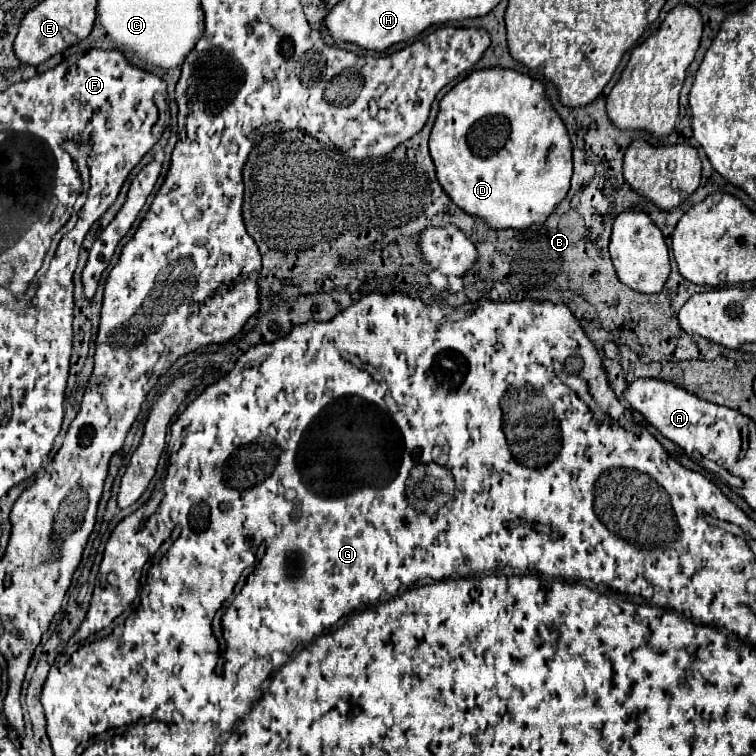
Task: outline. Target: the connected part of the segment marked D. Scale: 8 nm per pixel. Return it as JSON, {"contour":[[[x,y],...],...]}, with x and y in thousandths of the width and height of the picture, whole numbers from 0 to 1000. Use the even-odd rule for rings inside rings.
{"contour":[[[643,90],[643,93],[630,93],[611,108],[606,108],[585,132],[582,132],[582,146],[574,161],[574,169],[569,175],[569,206],[577,220],[577,233],[582,238],[582,246],[593,259],[598,259],[598,267],[603,267],[616,283],[624,283],[630,288],[638,288],[651,304],[696,304],[706,296],[720,296],[722,288],[738,275],[738,270],[749,262],[754,251],[754,233],[757,233],[757,190],[751,185],[751,175],[746,169],[746,161],[730,143],[730,138],[720,127],[720,114],[701,103],[698,98],[683,95],[683,93],[667,93],[667,90]]]}

